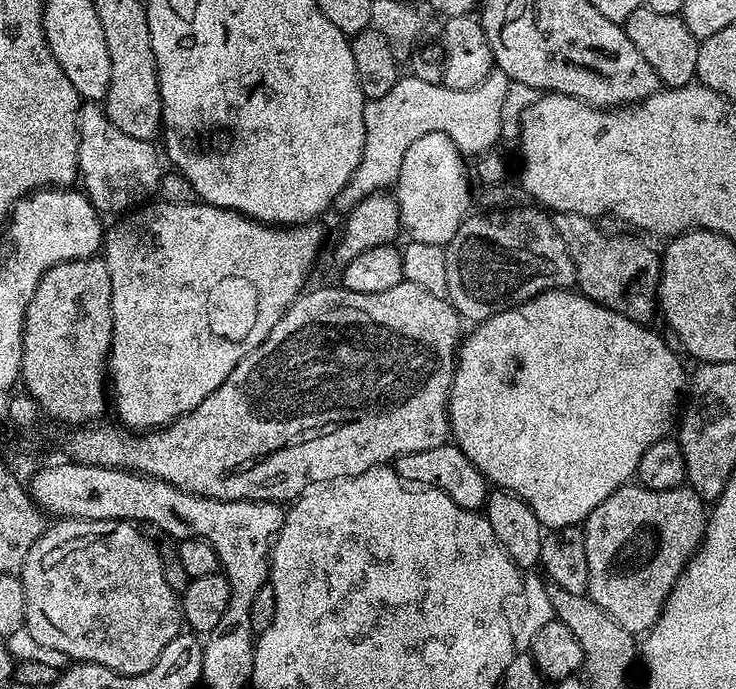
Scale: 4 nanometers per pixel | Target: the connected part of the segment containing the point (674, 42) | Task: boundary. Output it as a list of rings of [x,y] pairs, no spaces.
[[[641,6],[638,10],[634,10],[634,14],[630,14],[630,18],[622,21],[622,27],[630,42],[634,42],[638,54],[642,54],[646,62],[650,62],[661,85],[681,88],[696,80],[700,41],[694,34],[690,34],[690,30],[686,30],[686,22],[679,14],[675,16],[658,14],[658,10]]]

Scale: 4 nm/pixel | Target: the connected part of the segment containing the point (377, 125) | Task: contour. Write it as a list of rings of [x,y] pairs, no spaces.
[[[493,70],[481,84],[470,90],[450,90],[411,74],[401,75],[390,94],[370,100],[364,106],[364,149],[362,158],[350,178],[350,182],[341,190],[338,201],[344,210],[355,208],[367,196],[374,196],[391,189],[396,183],[398,170],[402,170],[402,158],[406,150],[422,134],[441,132],[458,146],[465,157],[477,157],[488,154],[500,140],[500,131],[504,128],[504,103],[508,100],[510,81],[505,72]]]

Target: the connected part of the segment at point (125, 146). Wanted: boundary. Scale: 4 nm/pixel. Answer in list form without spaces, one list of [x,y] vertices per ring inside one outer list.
[[[96,102],[81,103],[78,110],[78,173],[82,191],[102,214],[122,214],[135,209],[159,193],[162,156],[150,140],[135,140],[122,134]]]

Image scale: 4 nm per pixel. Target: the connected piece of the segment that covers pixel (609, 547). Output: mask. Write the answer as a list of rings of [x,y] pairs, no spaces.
[[[639,482],[622,485],[602,506],[598,506],[584,521],[588,590],[586,595],[610,618],[633,634],[646,634],[660,617],[660,609],[676,585],[676,579],[688,567],[700,543],[704,541],[706,501],[690,486],[670,490],[650,490]]]

